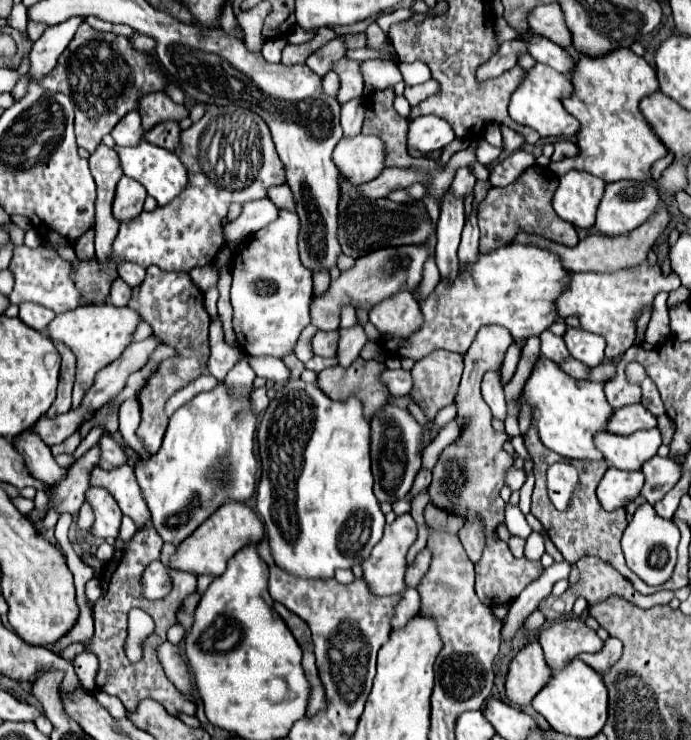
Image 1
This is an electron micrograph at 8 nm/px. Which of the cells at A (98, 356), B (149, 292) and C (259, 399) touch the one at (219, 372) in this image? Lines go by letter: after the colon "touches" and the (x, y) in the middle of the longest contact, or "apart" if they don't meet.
A: apart
B: touches (209, 346)
C: apart

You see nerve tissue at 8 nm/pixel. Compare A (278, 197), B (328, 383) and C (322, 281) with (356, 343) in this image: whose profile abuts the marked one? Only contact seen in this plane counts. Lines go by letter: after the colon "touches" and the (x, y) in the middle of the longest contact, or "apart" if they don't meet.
A: apart
B: touches (347, 366)
C: apart

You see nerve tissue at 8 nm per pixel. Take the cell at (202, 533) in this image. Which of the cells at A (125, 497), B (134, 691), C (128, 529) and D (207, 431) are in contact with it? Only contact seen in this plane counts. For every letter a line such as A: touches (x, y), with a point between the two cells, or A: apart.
A: apart
B: touches (184, 572)
C: apart
D: touches (210, 515)

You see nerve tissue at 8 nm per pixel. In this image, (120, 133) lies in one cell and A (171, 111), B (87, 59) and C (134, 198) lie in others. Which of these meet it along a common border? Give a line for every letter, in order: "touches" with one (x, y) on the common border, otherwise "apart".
A: touches (141, 120)
B: touches (122, 119)
C: apart

